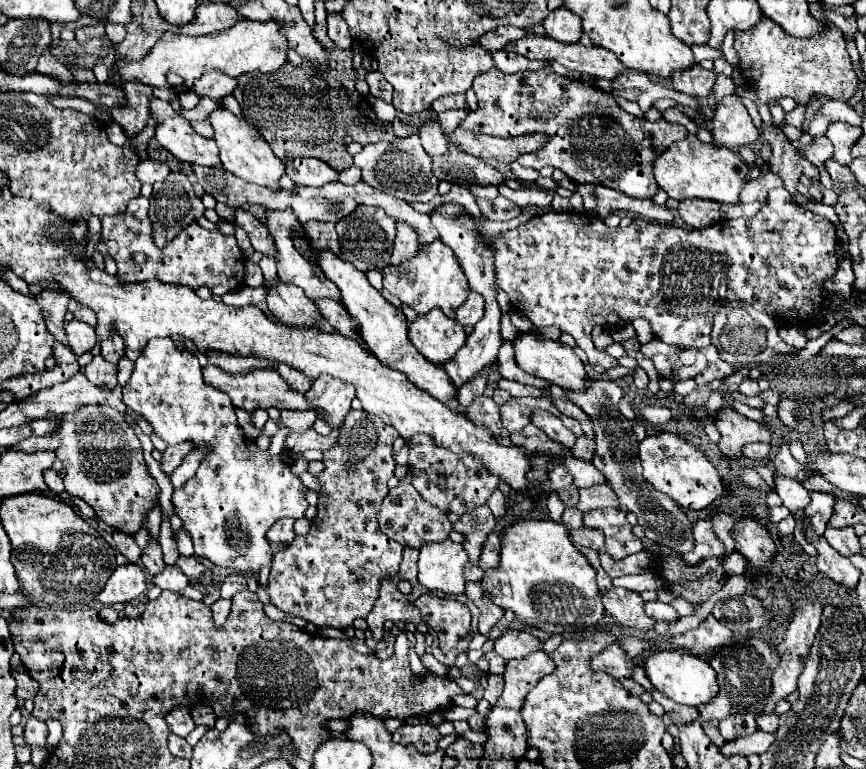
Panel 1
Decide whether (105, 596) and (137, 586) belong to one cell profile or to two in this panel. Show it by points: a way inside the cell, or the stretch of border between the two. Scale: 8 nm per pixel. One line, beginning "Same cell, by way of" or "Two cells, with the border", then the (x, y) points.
Same cell, by way of (130, 593)

